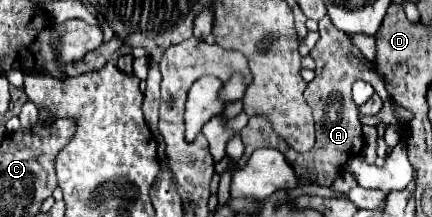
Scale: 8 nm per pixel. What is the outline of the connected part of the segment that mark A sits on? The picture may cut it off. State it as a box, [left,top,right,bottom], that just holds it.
[236,19,372,185]

